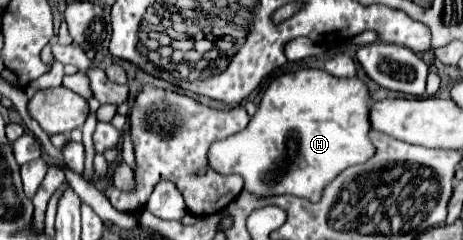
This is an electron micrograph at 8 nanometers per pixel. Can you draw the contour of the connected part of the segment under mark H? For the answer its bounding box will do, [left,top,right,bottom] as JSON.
[208,69,376,201]

